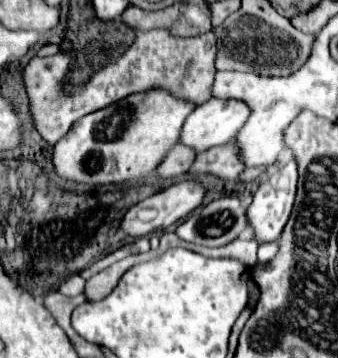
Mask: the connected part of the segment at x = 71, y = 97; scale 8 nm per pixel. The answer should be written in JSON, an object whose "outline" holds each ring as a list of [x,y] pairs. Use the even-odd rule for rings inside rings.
{"outline":[[[153,29],[140,32],[132,46],[116,58],[112,68],[104,68],[104,64],[90,76],[90,80],[78,86],[74,92],[66,94],[68,74],[76,66],[76,60],[70,54],[54,54],[46,58],[32,58],[24,68],[24,84],[30,96],[32,116],[38,132],[48,144],[56,144],[70,126],[96,110],[106,108],[108,104],[126,98],[134,92],[144,92],[146,88],[166,88],[176,96],[188,98],[196,104],[206,102],[212,96],[212,84],[216,76],[216,36],[214,32],[194,37],[172,36],[164,29]]]}

